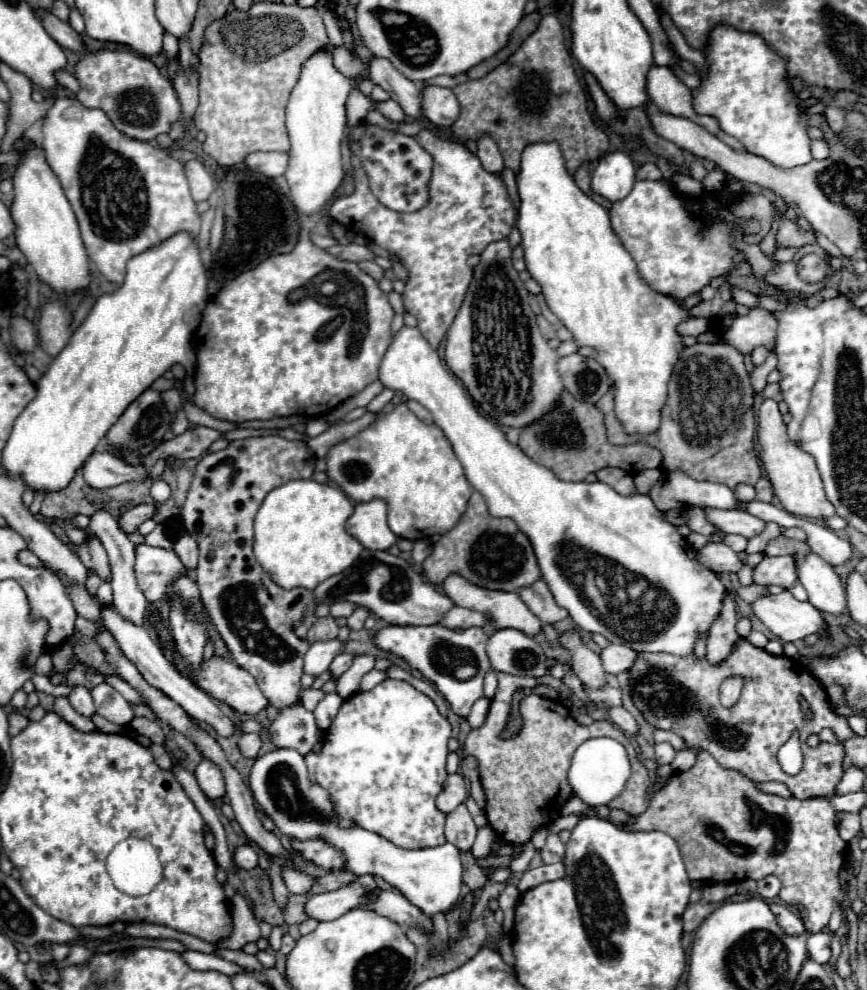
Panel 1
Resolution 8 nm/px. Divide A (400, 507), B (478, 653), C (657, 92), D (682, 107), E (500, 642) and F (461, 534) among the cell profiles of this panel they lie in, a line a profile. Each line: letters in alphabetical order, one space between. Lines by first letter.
A
B
C D
E
F

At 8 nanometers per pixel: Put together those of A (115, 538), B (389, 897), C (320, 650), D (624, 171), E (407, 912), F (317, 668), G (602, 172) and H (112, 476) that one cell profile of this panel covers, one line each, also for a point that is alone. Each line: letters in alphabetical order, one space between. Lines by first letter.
A
B E
C F
D G
H

